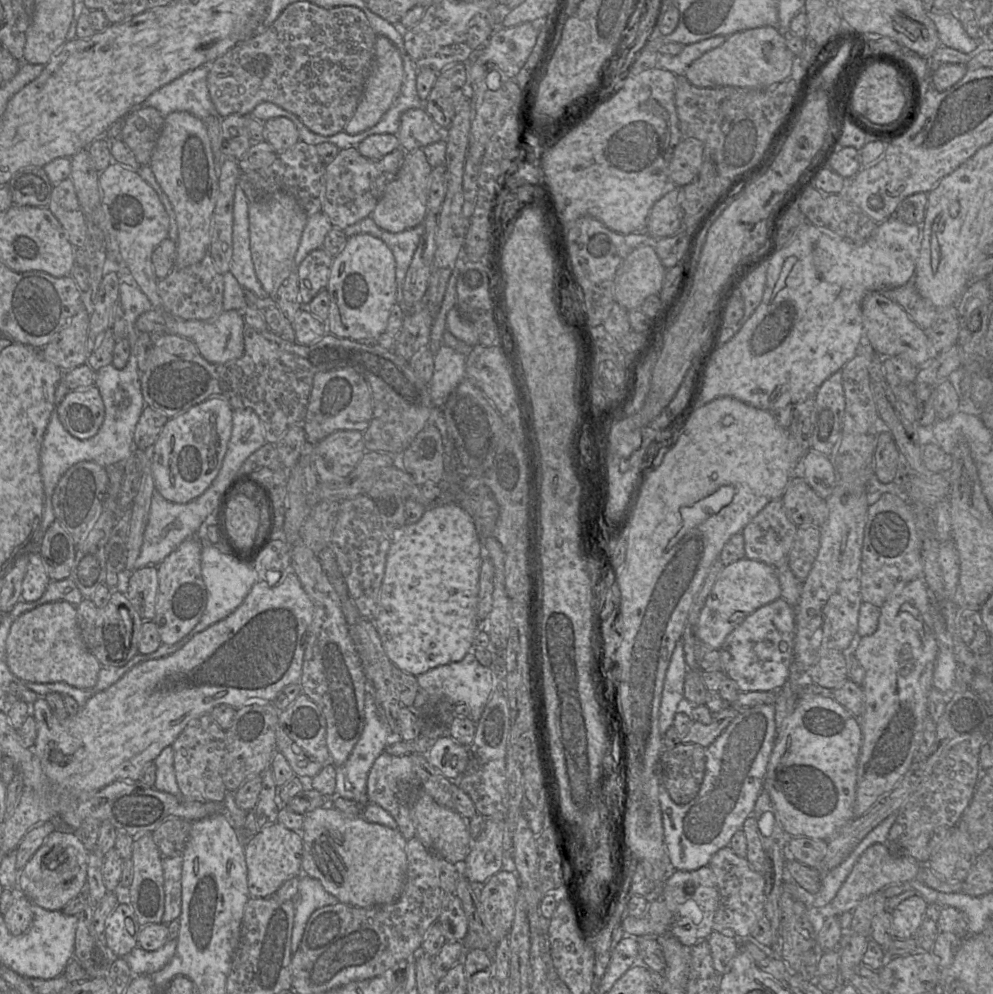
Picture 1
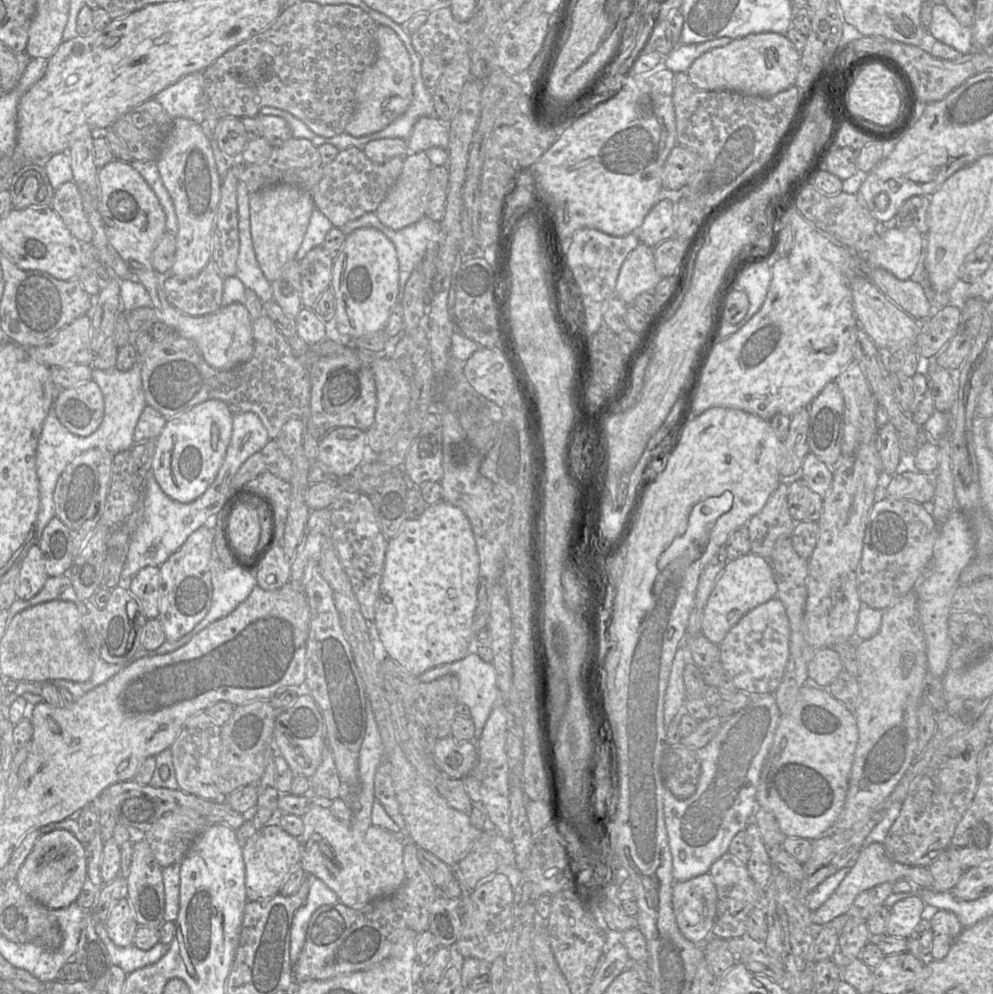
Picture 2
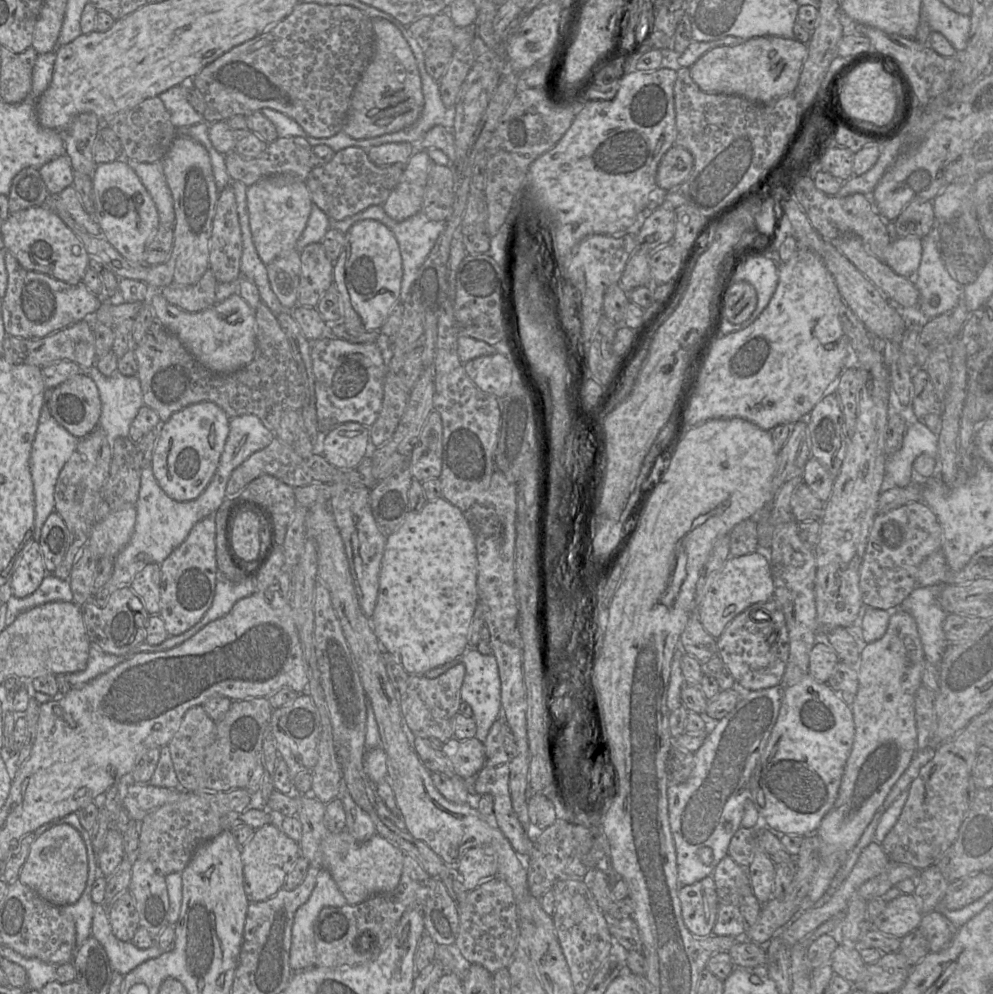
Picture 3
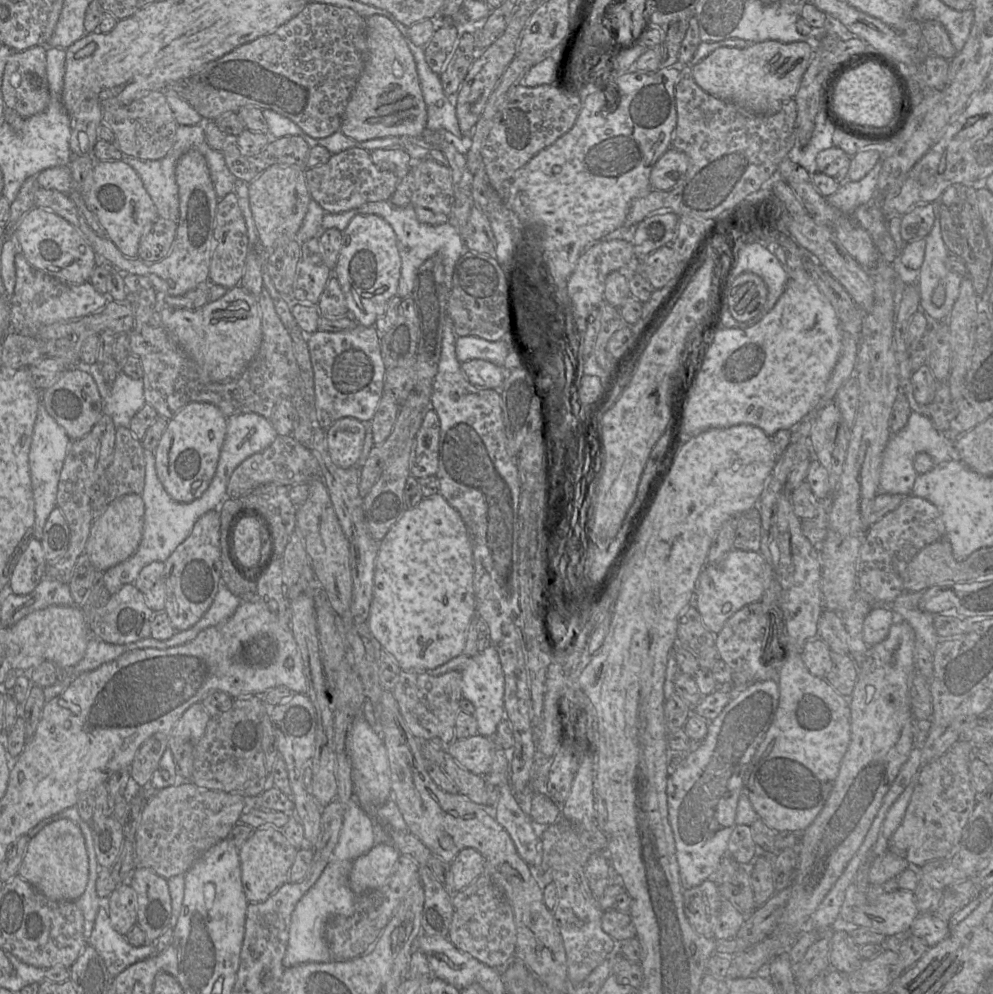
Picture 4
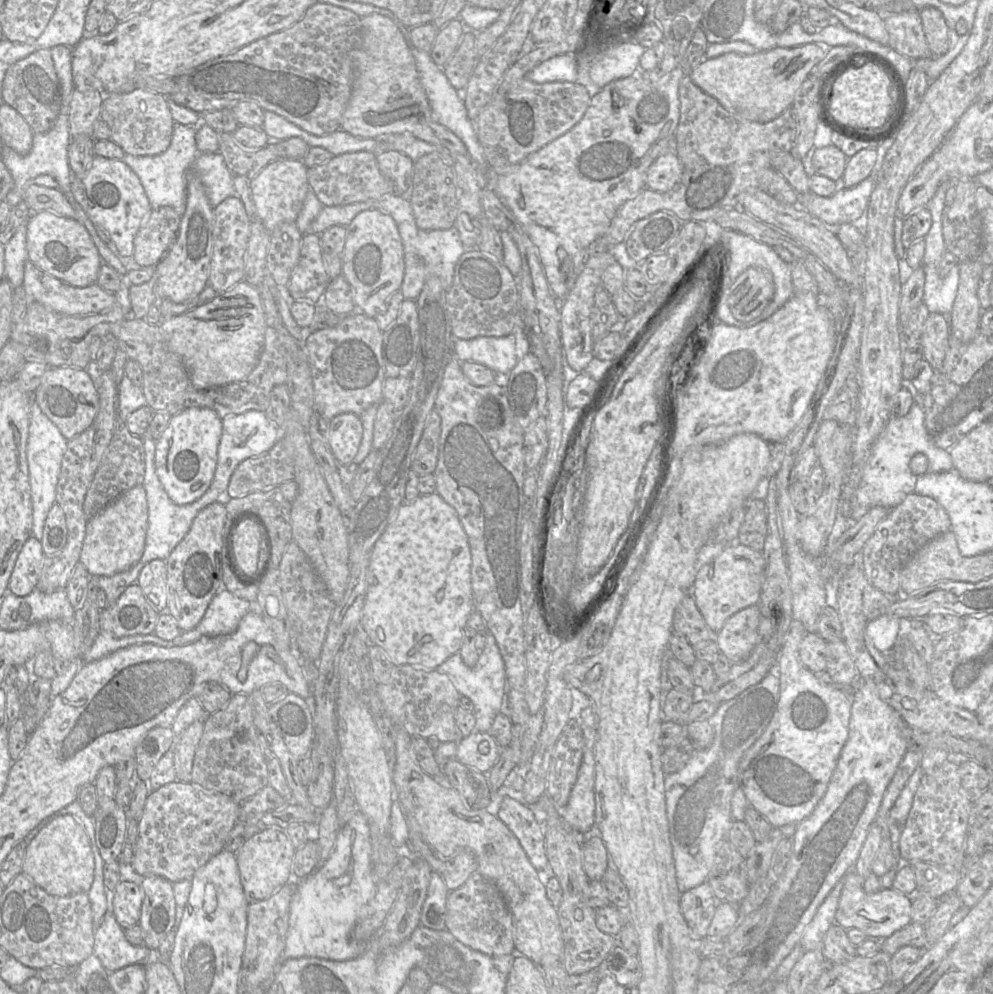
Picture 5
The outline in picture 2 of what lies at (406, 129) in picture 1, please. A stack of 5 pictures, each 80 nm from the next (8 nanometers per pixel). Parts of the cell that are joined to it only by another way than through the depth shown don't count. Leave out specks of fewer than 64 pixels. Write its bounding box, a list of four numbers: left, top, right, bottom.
[406,117,449,152]

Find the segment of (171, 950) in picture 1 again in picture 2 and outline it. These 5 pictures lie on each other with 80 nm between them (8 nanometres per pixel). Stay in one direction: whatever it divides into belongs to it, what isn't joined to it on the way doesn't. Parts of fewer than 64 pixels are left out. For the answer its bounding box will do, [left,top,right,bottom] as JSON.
[95,923,168,975]

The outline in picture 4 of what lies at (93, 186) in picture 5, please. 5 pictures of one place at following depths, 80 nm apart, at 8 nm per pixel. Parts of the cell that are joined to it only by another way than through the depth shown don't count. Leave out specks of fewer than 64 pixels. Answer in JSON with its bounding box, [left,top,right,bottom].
[81,160,158,258]

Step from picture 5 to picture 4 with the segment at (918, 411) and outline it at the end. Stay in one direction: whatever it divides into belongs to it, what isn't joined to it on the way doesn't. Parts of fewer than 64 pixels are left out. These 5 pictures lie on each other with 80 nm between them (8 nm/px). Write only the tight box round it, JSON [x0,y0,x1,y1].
[879,411,956,496]

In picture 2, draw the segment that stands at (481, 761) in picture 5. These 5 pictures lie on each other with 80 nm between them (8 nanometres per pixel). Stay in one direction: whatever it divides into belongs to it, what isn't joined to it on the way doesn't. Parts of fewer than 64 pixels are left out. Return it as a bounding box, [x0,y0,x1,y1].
[432,735,477,779]

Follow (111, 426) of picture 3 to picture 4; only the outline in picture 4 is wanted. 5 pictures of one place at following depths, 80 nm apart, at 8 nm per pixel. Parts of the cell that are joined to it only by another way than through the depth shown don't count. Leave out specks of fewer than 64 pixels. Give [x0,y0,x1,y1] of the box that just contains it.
[74,362,146,428]

